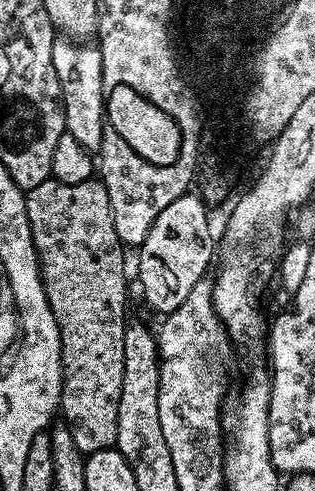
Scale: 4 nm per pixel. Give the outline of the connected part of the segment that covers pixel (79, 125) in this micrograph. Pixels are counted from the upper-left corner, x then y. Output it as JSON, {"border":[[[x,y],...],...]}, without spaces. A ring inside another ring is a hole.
{"border":[[[58,39],[52,47],[52,65],[56,67],[56,79],[62,92],[66,132],[72,135],[72,139],[77,139],[88,152],[96,155],[102,146],[106,126],[106,96],[102,90],[102,50],[90,43],[79,43],[74,39]]]}

